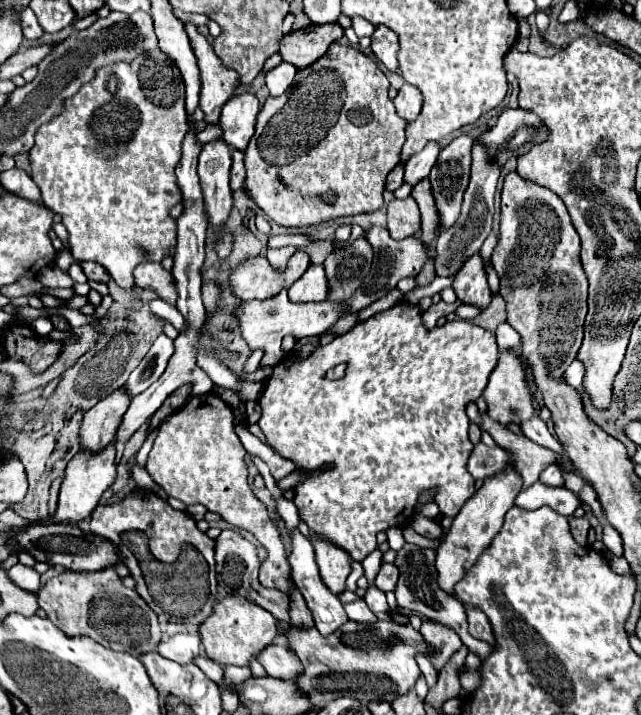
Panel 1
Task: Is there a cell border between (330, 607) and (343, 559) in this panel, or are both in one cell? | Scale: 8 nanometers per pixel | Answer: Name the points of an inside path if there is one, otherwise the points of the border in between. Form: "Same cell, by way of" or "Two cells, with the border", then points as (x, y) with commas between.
Two cells, with the border (310, 538), (315, 550), (315, 561), (319, 568), (319, 575), (322, 577), (327, 589), (330, 589), (331, 593), (337, 596)

